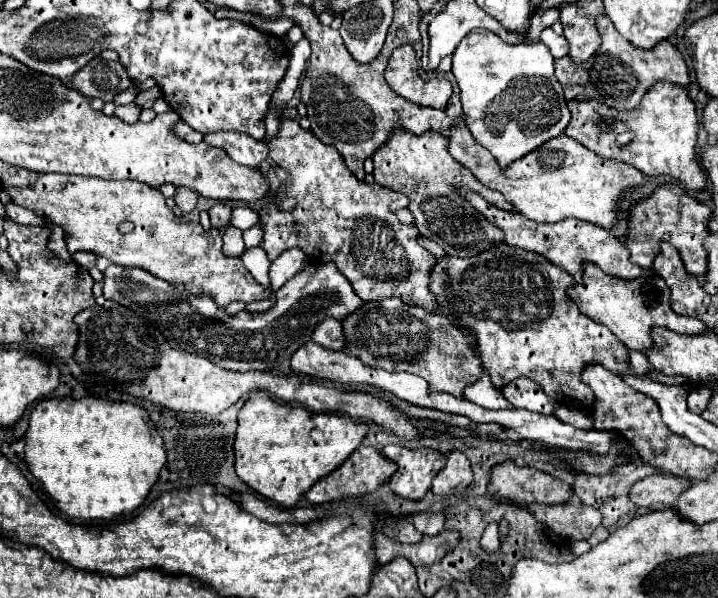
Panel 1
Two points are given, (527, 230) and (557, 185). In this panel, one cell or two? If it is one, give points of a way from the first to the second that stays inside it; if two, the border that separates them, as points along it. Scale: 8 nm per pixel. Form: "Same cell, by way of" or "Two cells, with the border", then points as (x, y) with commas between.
Two cells, with the border (517, 212), (538, 223), (554, 224), (574, 218), (594, 223), (594, 225), (610, 230)

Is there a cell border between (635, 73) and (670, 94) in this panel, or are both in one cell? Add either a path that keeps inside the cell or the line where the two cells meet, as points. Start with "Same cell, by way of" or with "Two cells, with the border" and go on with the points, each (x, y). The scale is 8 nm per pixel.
Two cells, with the border (588, 100), (599, 101), (603, 106), (613, 110), (633, 111), (640, 106), (644, 95), (659, 82), (673, 83), (688, 89)

